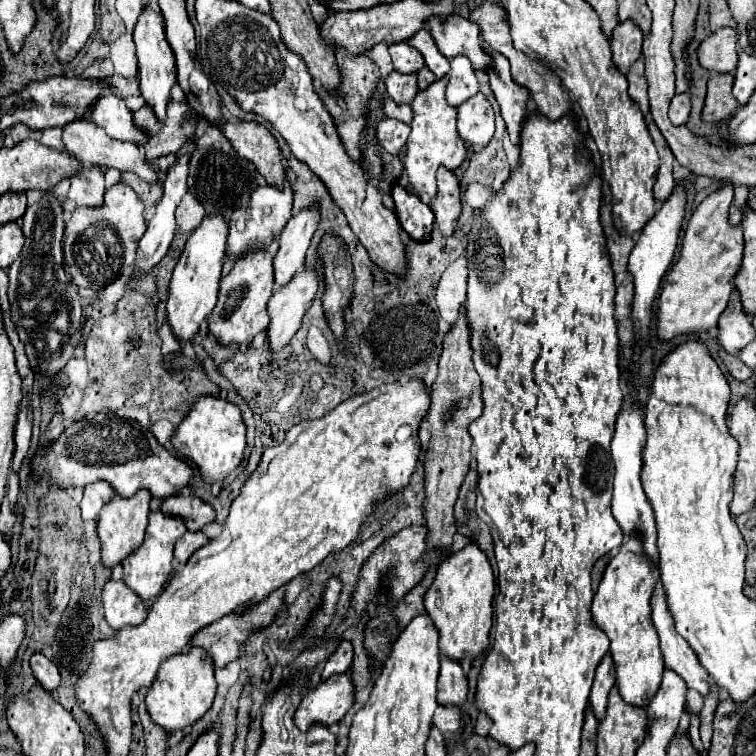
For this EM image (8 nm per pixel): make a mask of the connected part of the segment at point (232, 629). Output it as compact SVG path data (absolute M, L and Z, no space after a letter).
M284 587L272 591L272 595L268 595L264 601L260 601L260 603L248 607L248 611L240 611L240 613L236 613L236 615L226 615L226 617L214 621L212 625L200 629L200 631L192 637L190 645L192 645L192 647L202 647L202 649L206 649L216 667L226 667L230 661L238 659L238 655L240 655L240 645L244 643L244 639L246 639L252 631L258 631L258 629L270 625L270 621L276 617L278 609L282 607L282 597L284 597Z

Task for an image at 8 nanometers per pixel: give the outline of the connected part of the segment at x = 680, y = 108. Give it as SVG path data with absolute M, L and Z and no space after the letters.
M678 93L670 103L670 121L674 125L682 125L682 123L686 123L688 115L690 115L690 95Z

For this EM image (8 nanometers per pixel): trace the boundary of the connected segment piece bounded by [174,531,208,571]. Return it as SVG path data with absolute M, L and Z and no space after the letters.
M186 531L176 541L176 549L174 549L174 569L180 571L188 563L188 559L192 557L192 553L196 553L206 543L208 543L208 537L202 531Z

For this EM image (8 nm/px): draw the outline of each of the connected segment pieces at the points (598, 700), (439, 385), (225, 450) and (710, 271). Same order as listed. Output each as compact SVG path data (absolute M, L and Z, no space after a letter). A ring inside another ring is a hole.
M630 535L630 539L624 539L620 551L612 561L608 563L604 577L600 581L600 587L594 595L592 603L592 617L600 629L610 639L610 653L604 655L596 669L592 693L590 693L590 707L596 715L596 719L604 719L606 715L606 703L608 703L608 693L616 681L620 695L626 703L646 707L652 701L652 695L656 695L660 681L662 681L662 671L664 671L664 661L662 653L658 647L658 633L652 623L652 589L656 587L656 579L660 579L658 567L644 555L644 547L640 547L640 539L636 535ZM612 659L616 667L616 677L612 675Z
M462 307L462 315L460 319L456 321L456 325L448 331L446 339L444 339L444 351L440 355L440 361L438 361L438 379L434 383L434 389L432 389L432 407L430 407L430 431L432 431L432 439L430 439L430 445L428 445L428 457L424 461L424 469L426 469L426 503L424 503L424 517L426 517L426 527L428 527L428 555L424 555L424 561L430 563L432 567L428 569L426 577L404 597L400 599L398 607L394 609L396 613L396 619L400 623L400 629L404 629L416 615L420 613L426 613L424 611L424 593L428 591L428 587L432 585L434 581L434 575L436 575L436 563L440 559L440 555L436 555L436 549L432 547L448 547L452 545L452 537L456 533L456 521L454 521L454 503L458 499L458 491L460 491L460 485L466 477L466 473L470 471L470 449L472 449L472 437L468 433L468 425L482 413L482 397L480 397L480 377L472 365L472 349L470 349L470 331L468 331L468 321L464 317L464 307Z
M202 397L176 427L172 445L178 453L188 457L198 467L200 477L212 485L224 481L242 461L246 449L246 427L234 403L216 397Z
M724 183L718 191L708 195L688 221L678 263L666 273L660 303L658 303L658 337L670 341L682 333L710 329L728 305L734 291L734 277L742 263L744 233L742 225L728 221L728 209L734 197L734 185Z

